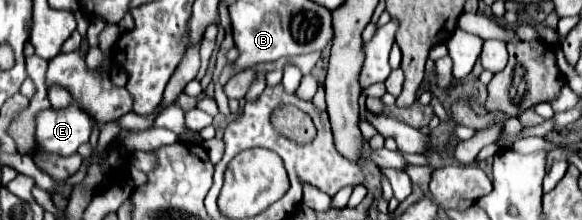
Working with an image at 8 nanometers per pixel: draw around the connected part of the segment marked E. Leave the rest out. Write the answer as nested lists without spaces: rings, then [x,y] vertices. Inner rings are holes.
[[[76,104],[66,108],[48,108],[36,114],[36,154],[44,156],[44,150],[58,156],[72,156],[80,144],[88,142],[92,122],[86,112]]]

